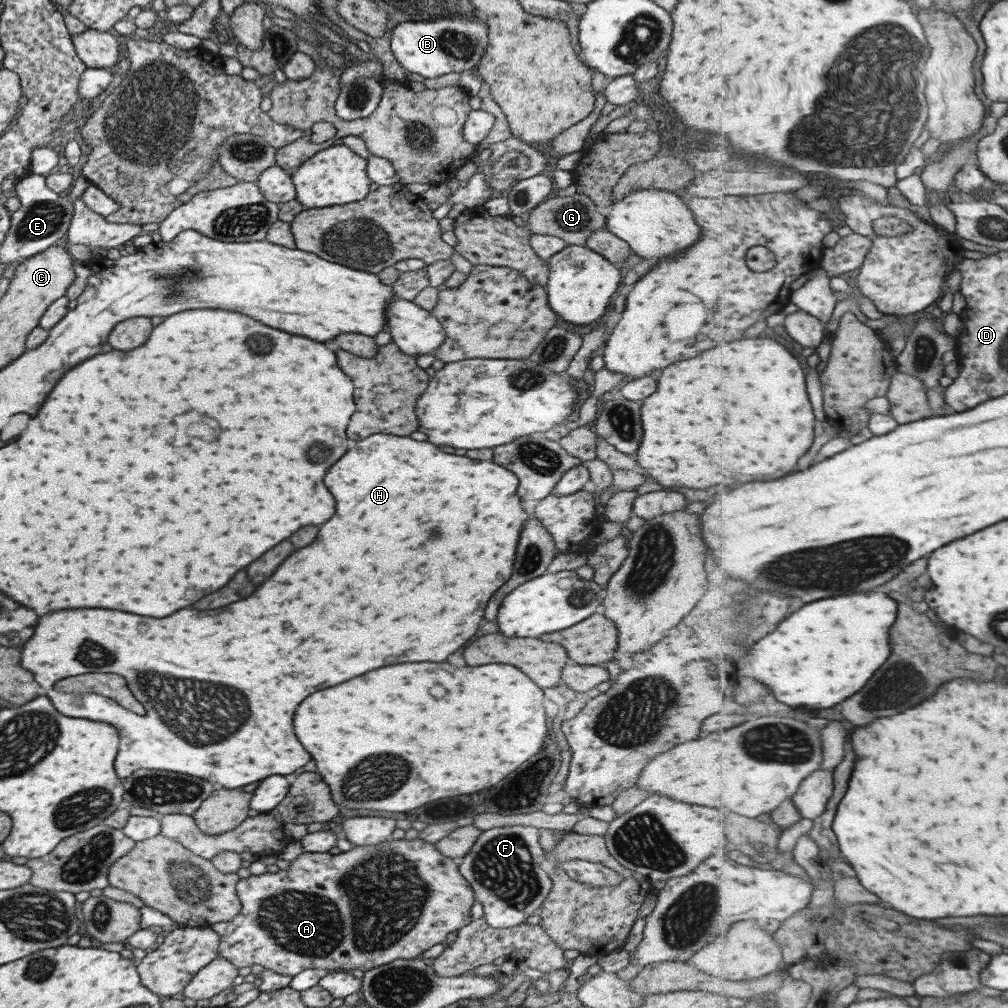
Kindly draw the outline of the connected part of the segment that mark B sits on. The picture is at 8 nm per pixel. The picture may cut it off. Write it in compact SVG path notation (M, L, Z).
M449 17L427 22L401 22L393 27L390 51L407 73L437 78L450 72L463 73L475 68L488 43L487 25L481 17Z

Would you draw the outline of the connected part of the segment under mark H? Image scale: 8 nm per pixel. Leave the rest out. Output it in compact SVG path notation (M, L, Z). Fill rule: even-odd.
M377 433L362 438L353 448L349 448L327 470L323 482L325 482L325 488L331 492L331 496L337 502L337 506L335 506L337 516L335 518L331 516L327 522L323 522L319 526L319 532L315 536L317 540L313 540L309 546L305 546L305 548L293 552L291 556L287 556L277 566L277 570L269 576L269 580L265 580L255 590L255 596L251 594L251 596L247 596L239 602L233 602L229 606L215 608L215 610L205 610L205 622L203 622L203 612L195 610L191 614L191 620L189 620L189 626L187 626L187 610L185 608L173 612L173 616L165 616L165 618L157 618L157 620L155 618L143 618L143 616L137 616L137 614L123 614L119 610L99 610L99 608L97 610L95 608L89 608L89 610L59 610L59 612L45 614L43 618L39 618L33 636L29 638L29 644L23 646L23 650L20 648L20 667L33 674L35 682L39 684L43 694L51 700L51 704L57 712L61 712L69 718L101 720L101 722L107 722L111 726L119 726L117 728L119 752L117 752L117 758L115 758L117 776L125 778L137 768L151 768L151 770L189 774L189 776L197 776L197 778L217 787L235 789L241 788L245 784L263 781L263 778L267 778L271 774L295 772L297 768L301 768L303 764L307 764L311 760L309 754L297 742L297 738L293 734L293 726L289 726L291 724L291 714L295 712L297 704L305 696L309 696L317 690L335 686L339 682L345 682L353 676L365 674L367 670L387 666L387 664L397 664L397 662L443 662L443 658L447 658L457 648L461 648L467 642L467 638L479 628L479 620L481 620L481 614L483 614L483 608L485 608L489 596L511 574L517 538L519 538L521 526L527 520L527 514L521 508L521 500L515 494L517 478L509 470L505 470L505 468L501 468L493 462L469 460L465 456L445 454L429 442L415 442L411 438ZM93 670L121 676L125 680L129 692L133 694L133 698L137 702L141 702L141 706L145 708L147 714L145 716L127 714L109 697L103 698L101 696L99 698L97 696L97 698L93 698L93 694L79 694L79 696L69 693L61 694L61 692L53 692L53 688L51 688L55 684L55 680L85 674L85 672L93 672ZM181 680L209 682L209 684L215 684L215 688L187 688L187 682L181 682Z

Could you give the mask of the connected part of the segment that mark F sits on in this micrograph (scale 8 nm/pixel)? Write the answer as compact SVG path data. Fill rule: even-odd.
M503 826L483 831L462 856L459 874L482 906L482 919L494 929L509 928L537 913L551 890L548 875L539 867L544 859L538 842L539 830L533 826Z

